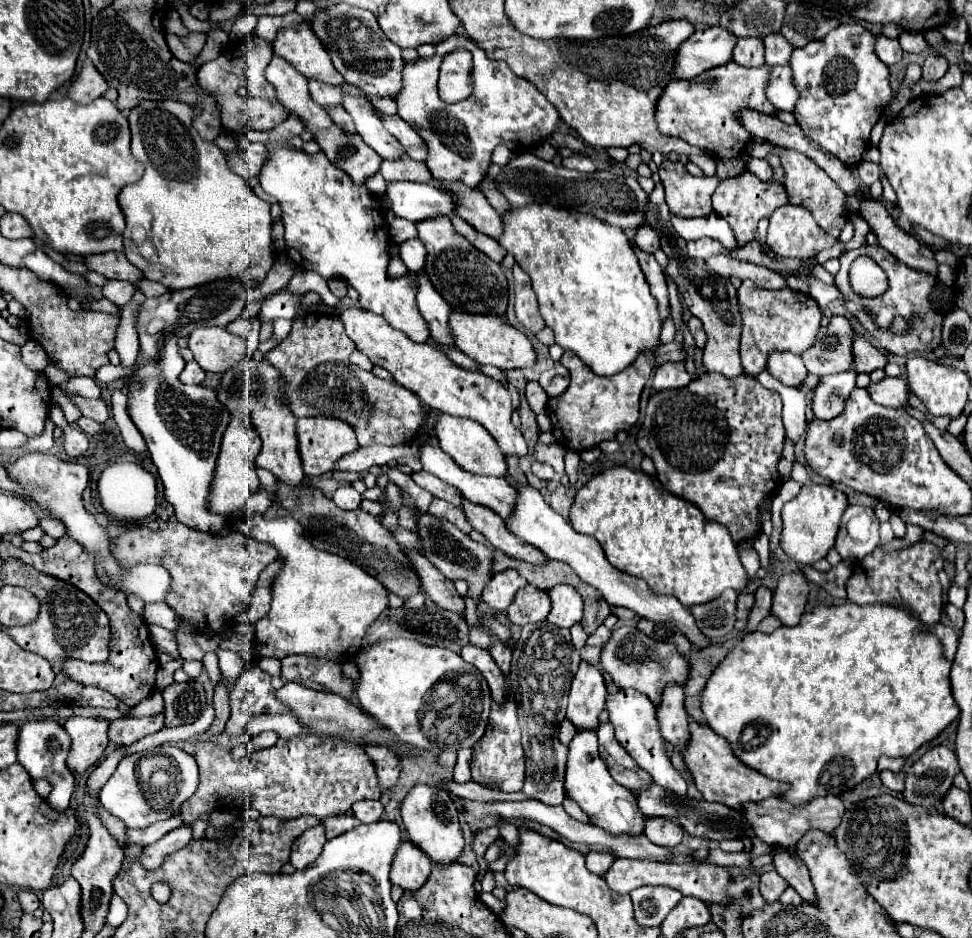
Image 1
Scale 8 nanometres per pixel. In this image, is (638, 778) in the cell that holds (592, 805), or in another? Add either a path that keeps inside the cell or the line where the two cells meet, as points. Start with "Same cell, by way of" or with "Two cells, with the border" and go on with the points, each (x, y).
Two cells, with the border (595, 731), (598, 735), (599, 755), (605, 762), (607, 769), (611, 772), (613, 779), (623, 785), (623, 787), (626, 787), (636, 798)

